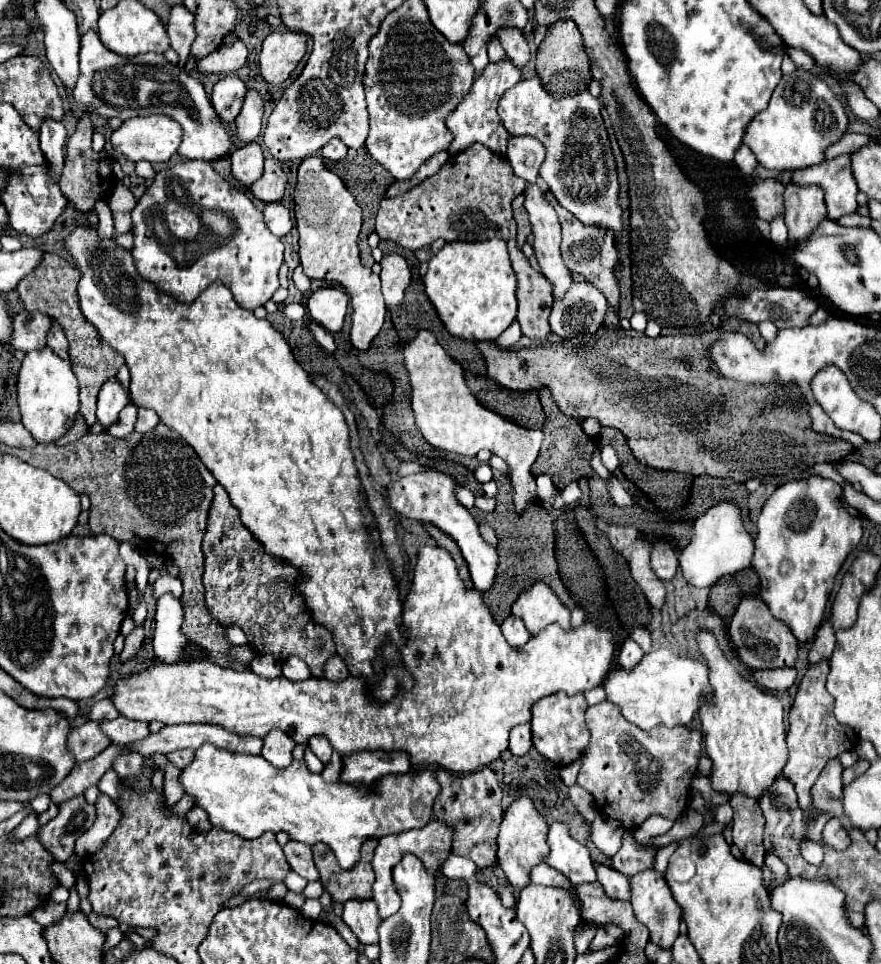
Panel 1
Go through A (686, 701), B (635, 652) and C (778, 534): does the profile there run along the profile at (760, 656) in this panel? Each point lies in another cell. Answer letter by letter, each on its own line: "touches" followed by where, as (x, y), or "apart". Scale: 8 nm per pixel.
A: apart
B: apart
C: touches (778, 619)

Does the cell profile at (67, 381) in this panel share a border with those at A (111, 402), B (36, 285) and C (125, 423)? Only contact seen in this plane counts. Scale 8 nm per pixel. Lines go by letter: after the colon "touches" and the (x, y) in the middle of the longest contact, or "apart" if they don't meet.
A: apart
B: touches (77, 382)
C: apart

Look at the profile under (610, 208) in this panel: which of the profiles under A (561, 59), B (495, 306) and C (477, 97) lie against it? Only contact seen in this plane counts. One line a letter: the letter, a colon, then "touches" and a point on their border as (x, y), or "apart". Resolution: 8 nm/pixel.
A: touches (555, 96)
B: apart
C: touches (498, 111)

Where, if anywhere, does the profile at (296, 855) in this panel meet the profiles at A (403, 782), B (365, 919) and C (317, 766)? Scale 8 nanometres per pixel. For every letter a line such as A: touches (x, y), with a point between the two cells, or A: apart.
A: touches (301, 842)
B: apart
C: apart

